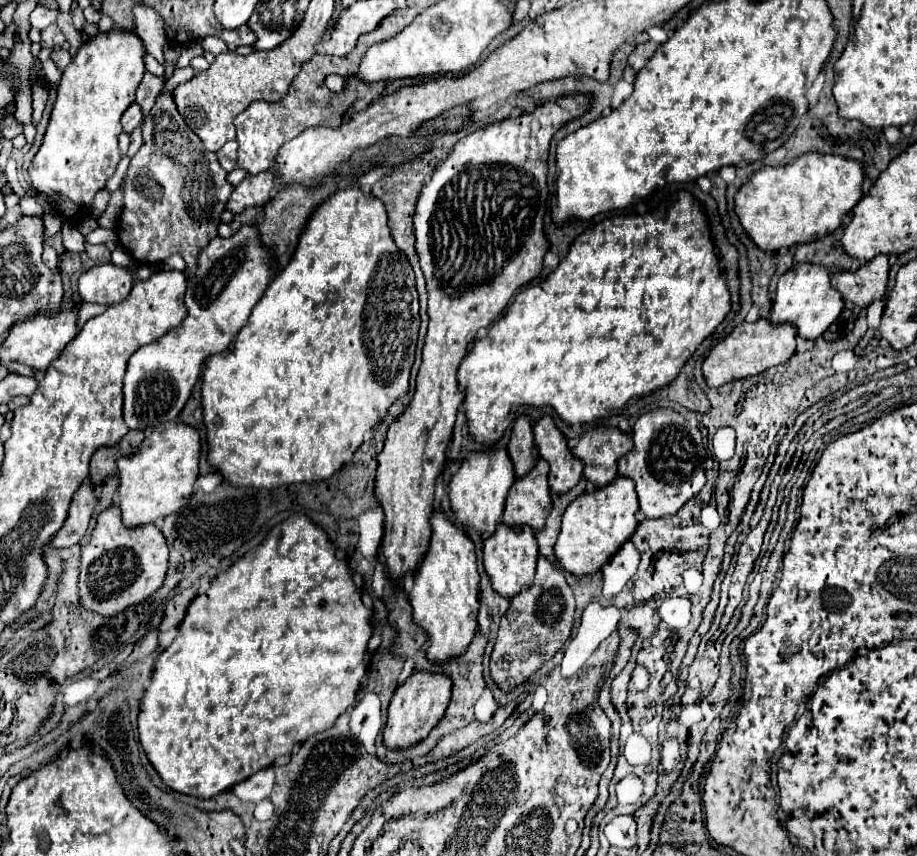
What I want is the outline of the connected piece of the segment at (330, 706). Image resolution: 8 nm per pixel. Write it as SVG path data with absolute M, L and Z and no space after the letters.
M293 515L281 525L277 525L267 539L255 549L243 555L239 561L235 561L227 571L219 573L209 589L201 595L197 595L191 605L187 607L187 613L179 625L179 635L173 639L173 643L159 655L155 661L155 669L151 675L151 683L145 689L145 695L141 699L141 711L137 719L139 729L139 743L149 759L149 763L159 773L161 781L183 795L199 797L199 799L211 799L233 785L245 781L253 773L271 767L275 757L289 755L293 751L293 745L299 741L309 739L313 733L321 733L329 729L341 713L345 713L347 707L355 705L355 695L359 691L359 679L367 675L367 667L363 667L363 657L369 653L369 639L371 639L371 609L367 609L361 603L361 593L357 593L357 587L351 579L351 569L345 561L335 557L335 545L329 541L323 529L313 525L305 515Z

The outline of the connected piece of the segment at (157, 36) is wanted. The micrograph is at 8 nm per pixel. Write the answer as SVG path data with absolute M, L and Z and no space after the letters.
M139 5L135 13L135 33L143 41L145 51L151 53L161 65L165 66L165 57L163 57L165 33L163 33L161 17L157 17L157 13L153 13L151 9L145 9L145 5Z

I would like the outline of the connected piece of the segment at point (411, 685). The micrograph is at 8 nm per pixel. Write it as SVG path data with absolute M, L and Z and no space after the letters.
M413 673L407 681L397 687L387 713L383 729L383 745L391 751L403 751L421 743L429 731L441 721L447 703L451 699L451 681L443 673Z

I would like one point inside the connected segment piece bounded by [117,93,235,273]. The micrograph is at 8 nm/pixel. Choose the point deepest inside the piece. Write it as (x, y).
(175, 191)

